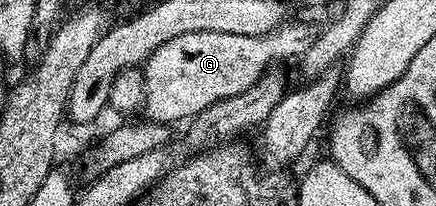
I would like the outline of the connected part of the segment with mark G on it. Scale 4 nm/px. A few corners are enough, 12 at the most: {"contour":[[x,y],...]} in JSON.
{"contour":[[319,29],[191,31],[143,66],[143,113],[188,122],[299,59]]}

